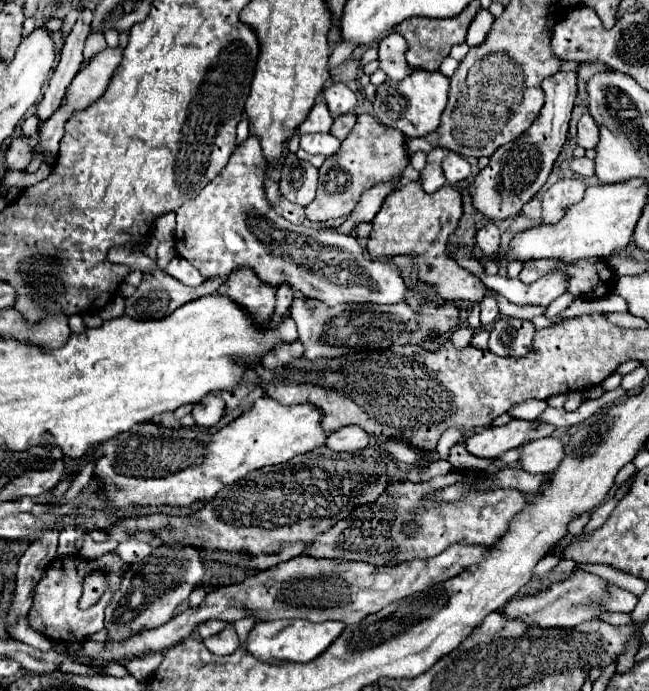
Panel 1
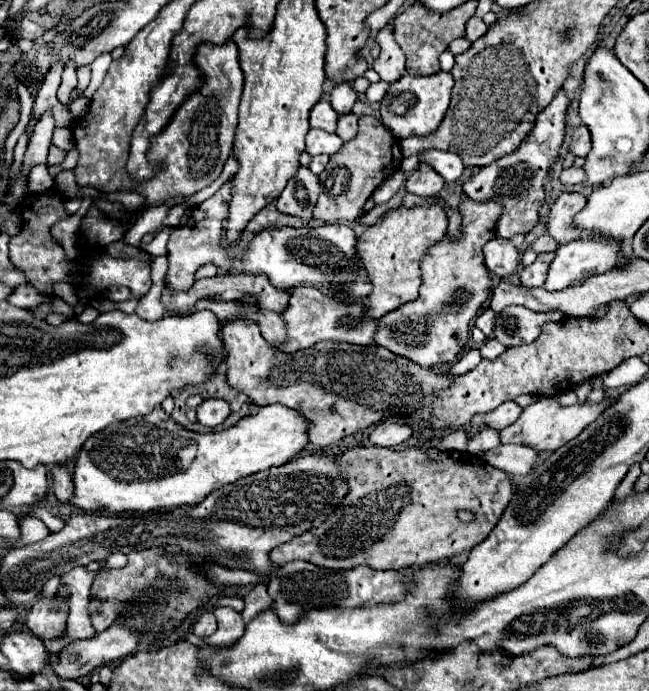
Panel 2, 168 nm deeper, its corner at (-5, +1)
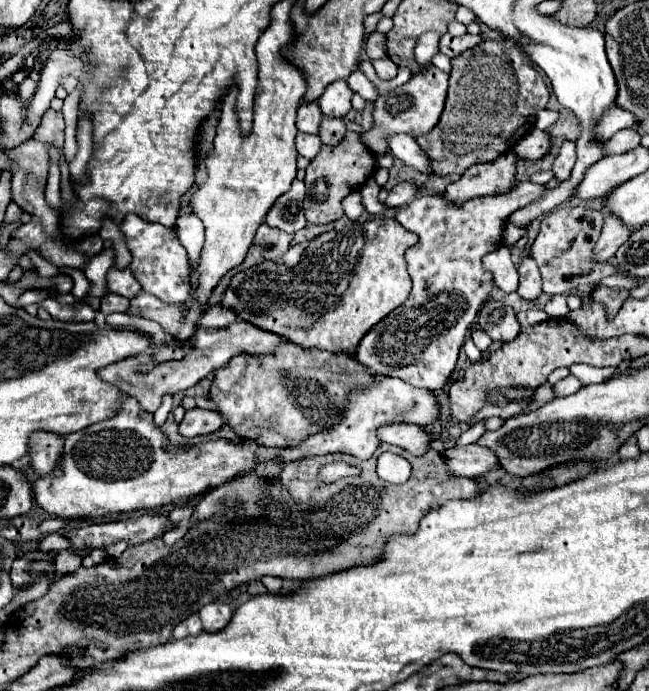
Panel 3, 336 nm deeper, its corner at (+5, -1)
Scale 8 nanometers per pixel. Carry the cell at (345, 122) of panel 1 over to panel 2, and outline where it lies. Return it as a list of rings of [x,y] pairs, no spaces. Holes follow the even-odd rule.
[[[348,113],[348,115],[340,115],[338,117],[338,129],[336,129],[336,135],[342,139],[342,141],[350,141],[358,131],[358,115],[354,113]]]

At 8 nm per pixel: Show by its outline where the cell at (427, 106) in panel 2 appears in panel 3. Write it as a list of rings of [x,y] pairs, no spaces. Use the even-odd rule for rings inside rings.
[[[434,65],[422,69],[412,75],[412,79],[400,87],[394,87],[382,93],[374,103],[374,127],[368,133],[362,133],[360,139],[374,153],[384,153],[388,147],[388,137],[394,133],[410,133],[410,135],[426,135],[440,119],[444,111],[448,89],[448,73],[436,69]]]

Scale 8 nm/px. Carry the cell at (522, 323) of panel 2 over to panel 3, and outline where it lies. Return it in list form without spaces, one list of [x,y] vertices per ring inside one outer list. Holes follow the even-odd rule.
[[[490,299],[482,305],[478,313],[478,325],[484,333],[488,333],[494,341],[512,341],[518,337],[520,323],[516,321],[516,313],[512,307],[504,305],[502,301]]]

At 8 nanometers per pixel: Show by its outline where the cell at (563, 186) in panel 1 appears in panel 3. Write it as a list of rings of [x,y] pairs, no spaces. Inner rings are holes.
[[[578,205],[556,207],[556,211],[542,219],[540,233],[530,245],[530,257],[538,263],[546,295],[578,295],[584,299],[592,295],[604,277],[616,273],[616,265],[610,261],[594,263],[594,245],[600,237],[602,221],[602,211],[592,211]]]

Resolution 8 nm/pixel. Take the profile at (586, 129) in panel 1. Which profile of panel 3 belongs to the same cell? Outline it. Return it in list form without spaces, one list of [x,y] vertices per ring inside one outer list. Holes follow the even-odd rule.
[[[572,141],[564,143],[562,149],[560,149],[560,155],[556,157],[554,165],[552,165],[552,171],[554,171],[554,177],[558,181],[566,181],[570,179],[570,171],[576,163],[576,145]]]

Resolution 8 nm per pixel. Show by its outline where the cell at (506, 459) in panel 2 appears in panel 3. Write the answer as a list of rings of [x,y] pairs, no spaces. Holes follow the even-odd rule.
[[[480,445],[450,447],[442,453],[448,473],[454,477],[480,477],[498,467],[496,455]]]

